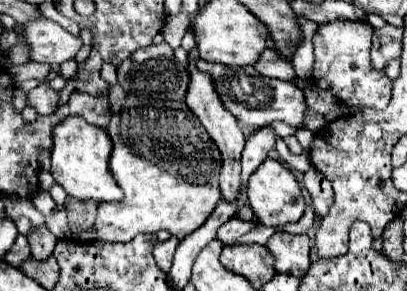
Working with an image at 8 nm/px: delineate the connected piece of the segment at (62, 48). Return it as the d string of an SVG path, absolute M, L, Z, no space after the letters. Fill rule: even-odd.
M45 17L27 21L19 39L29 45L29 57L33 63L47 65L61 65L67 59L73 59L83 45L79 37L71 35L67 29Z

